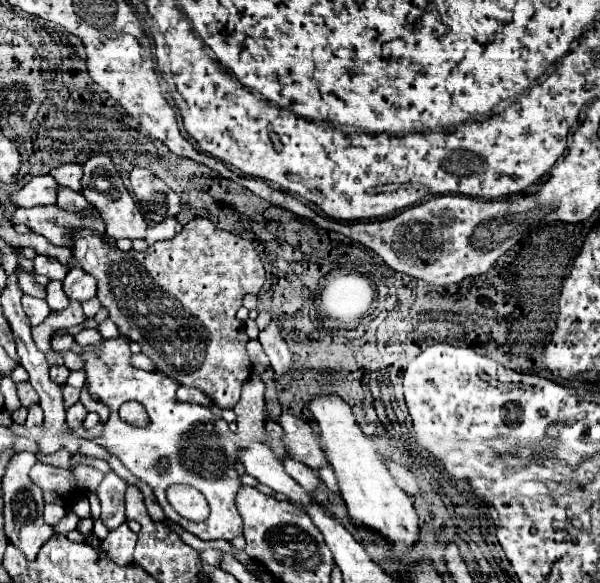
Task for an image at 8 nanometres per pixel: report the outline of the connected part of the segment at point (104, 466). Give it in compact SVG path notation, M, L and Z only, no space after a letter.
M74 454L73 458L76 461L76 466L80 465L80 464L85 464L85 465L91 466L91 467L101 471L104 474L111 471L110 466L104 460L91 458L91 457L84 457L79 454Z

